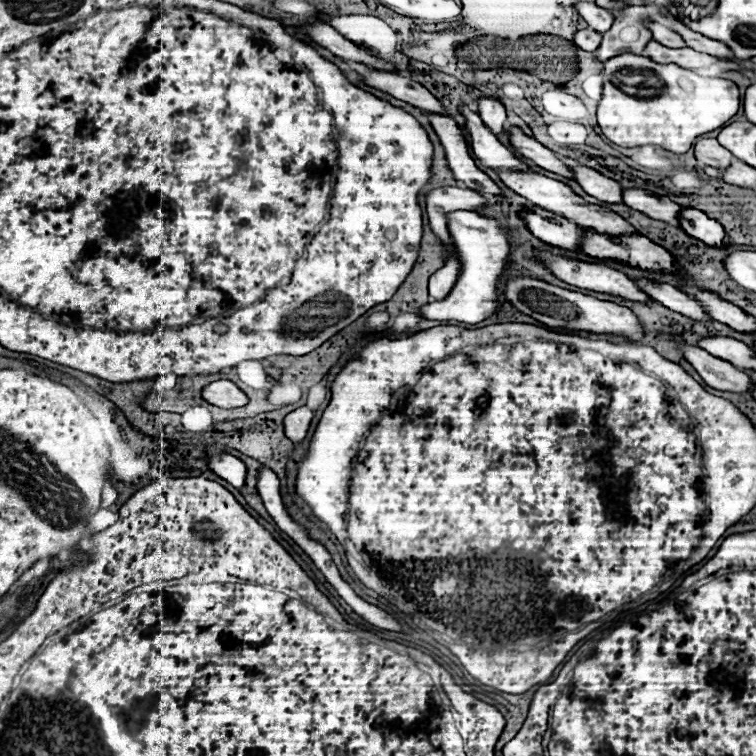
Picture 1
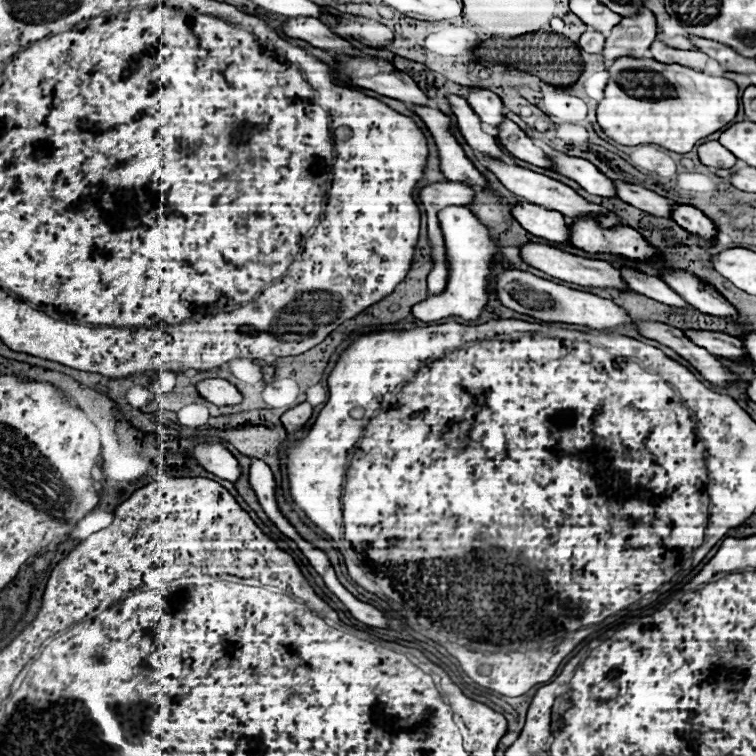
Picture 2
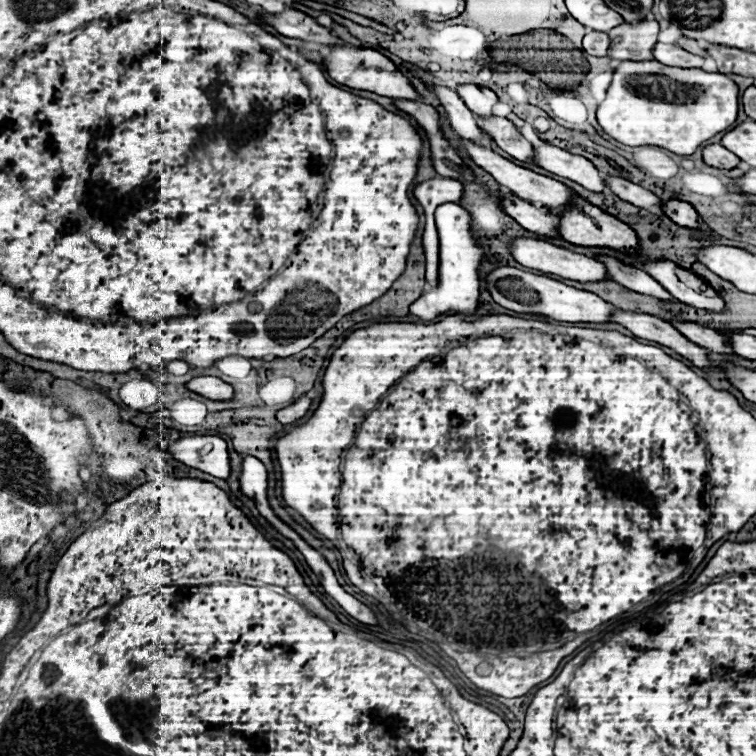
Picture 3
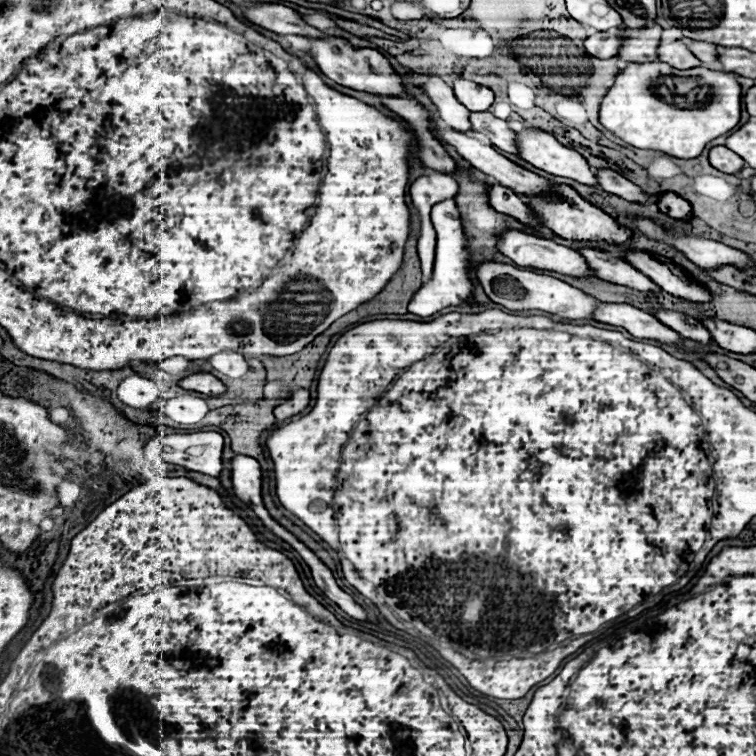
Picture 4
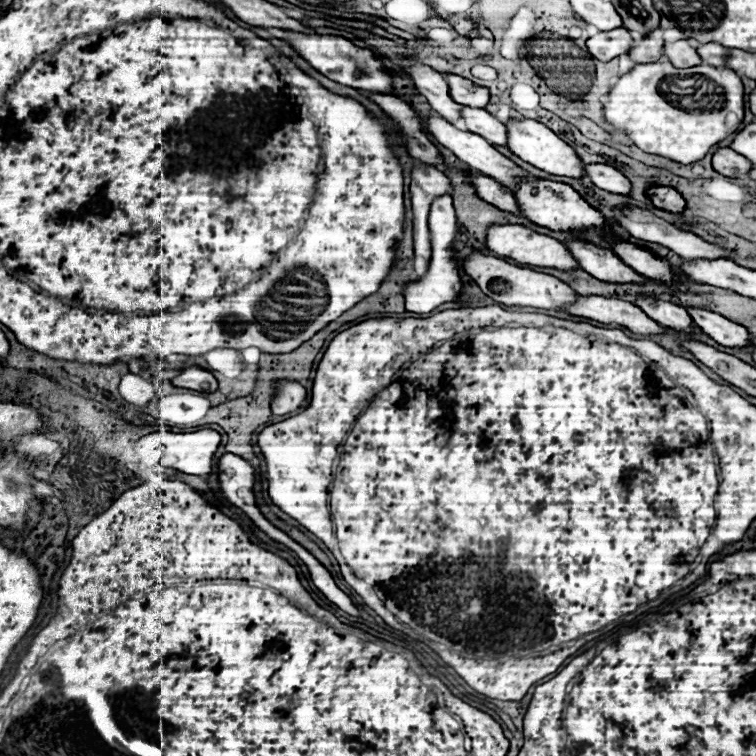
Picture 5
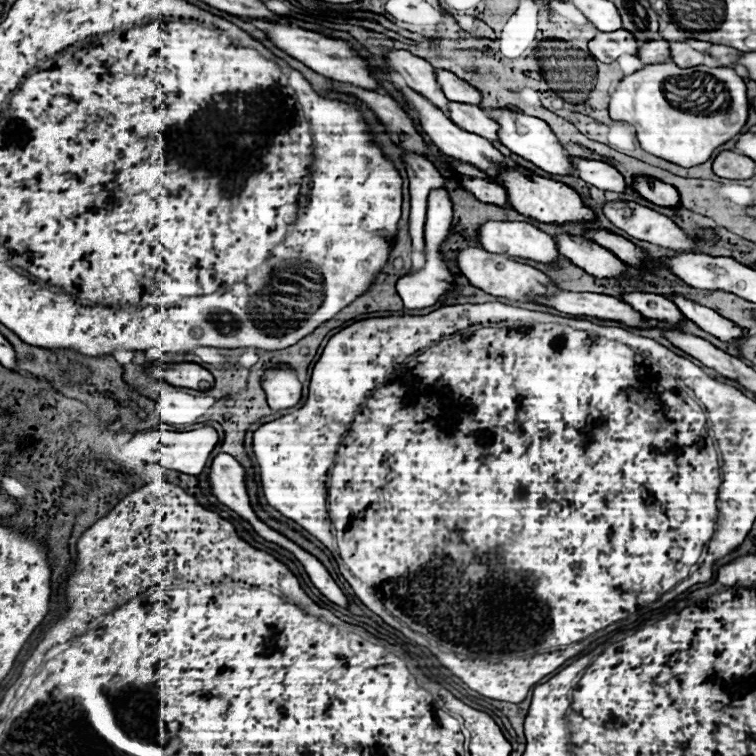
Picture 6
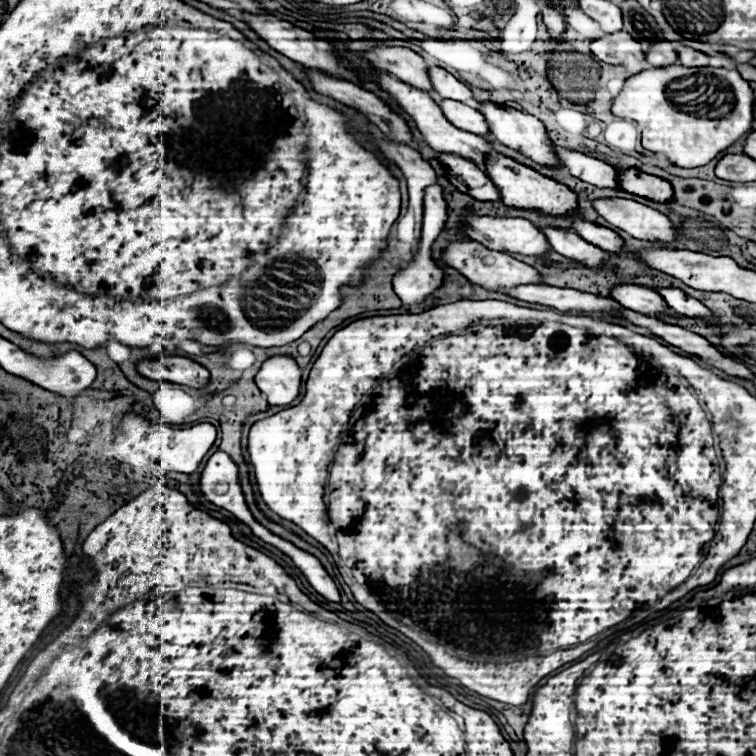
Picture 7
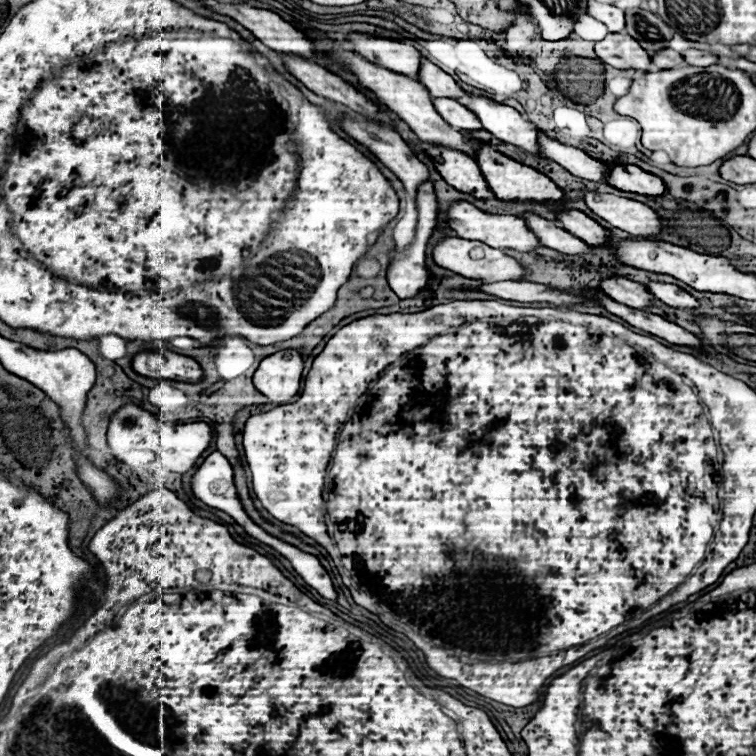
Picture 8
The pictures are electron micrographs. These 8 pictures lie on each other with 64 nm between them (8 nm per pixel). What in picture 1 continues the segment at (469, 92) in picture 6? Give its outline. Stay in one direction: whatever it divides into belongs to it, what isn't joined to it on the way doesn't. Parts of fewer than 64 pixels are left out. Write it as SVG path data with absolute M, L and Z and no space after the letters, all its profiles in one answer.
M482 98L482 100L478 102L478 114L482 116L484 124L486 124L496 136L504 134L506 110L504 110L504 106L502 106L498 100L494 100L494 98Z

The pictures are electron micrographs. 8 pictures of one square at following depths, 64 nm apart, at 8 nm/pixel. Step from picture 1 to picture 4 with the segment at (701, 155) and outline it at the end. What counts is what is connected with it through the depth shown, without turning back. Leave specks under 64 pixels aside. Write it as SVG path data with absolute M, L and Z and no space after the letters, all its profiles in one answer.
M726 146L710 148L708 160L716 170L726 172L726 174L734 174L734 172L742 170L742 166L744 166L744 160L740 156L734 156L734 152L730 152Z

